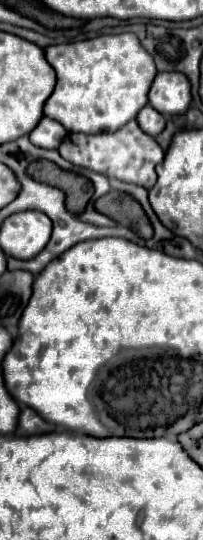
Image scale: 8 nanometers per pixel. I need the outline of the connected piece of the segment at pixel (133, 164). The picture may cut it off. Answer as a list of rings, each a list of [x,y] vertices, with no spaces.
[[[136,120],[126,122],[120,130],[108,132],[108,134],[68,134],[64,138],[64,142],[60,144],[58,152],[64,160],[68,160],[72,164],[90,168],[98,174],[114,176],[124,182],[144,186],[148,190],[156,184],[154,168],[164,158],[164,150],[158,146],[158,142],[152,136],[148,136],[140,130]]]

